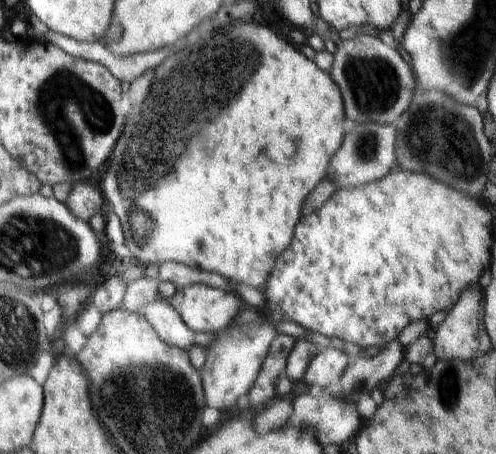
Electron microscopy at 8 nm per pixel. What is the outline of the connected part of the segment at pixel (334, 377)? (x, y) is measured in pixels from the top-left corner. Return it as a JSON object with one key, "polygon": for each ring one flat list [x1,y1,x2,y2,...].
{"polygon":[[334,347,321,349,310,361,303,374,304,382,338,391,340,377,348,366,348,352]]}

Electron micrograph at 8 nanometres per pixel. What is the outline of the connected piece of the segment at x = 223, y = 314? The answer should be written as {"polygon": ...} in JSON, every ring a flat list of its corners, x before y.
{"polygon":[[203,284,177,288,168,302,190,330,214,334,226,330,245,307,239,295]]}

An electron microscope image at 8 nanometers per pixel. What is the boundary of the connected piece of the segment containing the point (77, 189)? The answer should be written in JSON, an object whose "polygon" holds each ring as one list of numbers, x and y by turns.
{"polygon":[[87,181,72,186,65,205,74,216,88,222,90,217,99,212,105,201,100,189,92,187]]}

